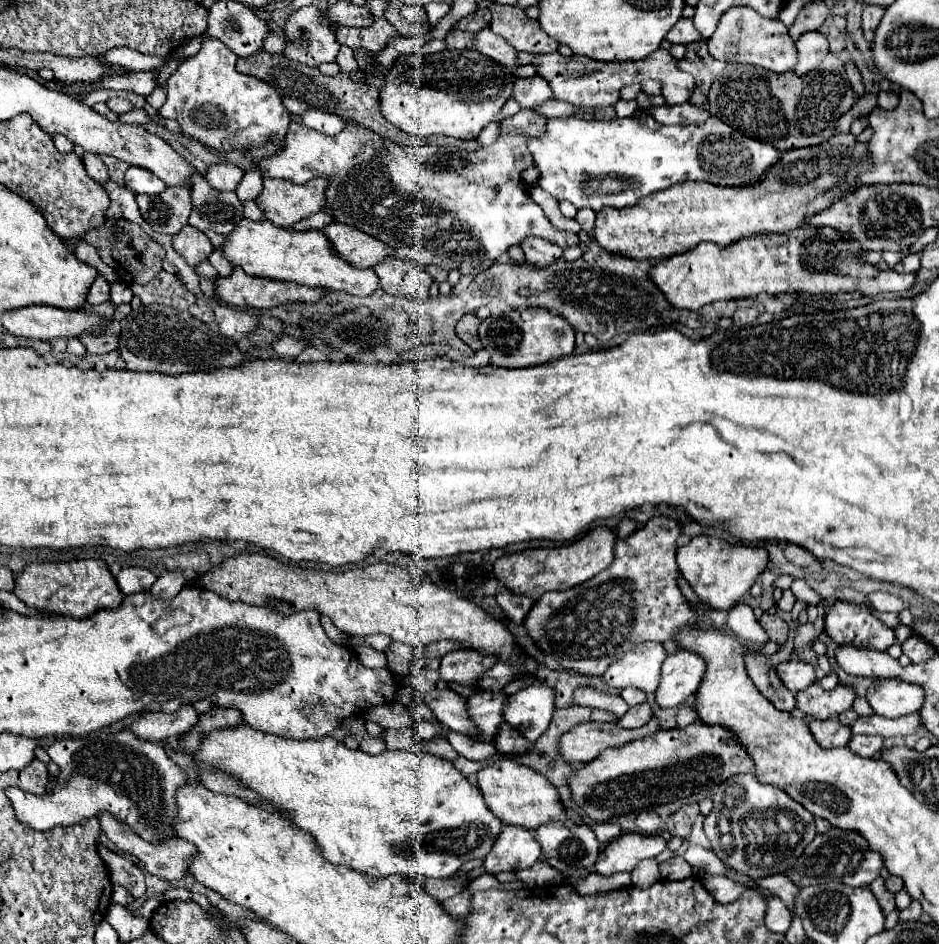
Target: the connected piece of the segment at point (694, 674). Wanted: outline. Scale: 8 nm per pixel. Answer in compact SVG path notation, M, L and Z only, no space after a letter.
M678 651L662 665L662 681L656 691L660 707L680 707L686 697L694 695L706 673L704 659L692 651Z

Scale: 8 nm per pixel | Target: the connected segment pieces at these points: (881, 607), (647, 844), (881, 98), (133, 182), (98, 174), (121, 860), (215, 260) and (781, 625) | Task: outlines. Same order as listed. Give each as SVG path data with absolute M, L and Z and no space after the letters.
M880 591L878 593L870 593L866 599L880 613L888 613L888 611L900 613L900 611L906 609L906 605L904 605L904 601L900 597L894 597L894 595L888 595L888 593L880 593Z
M624 833L610 841L594 863L594 871L602 875L614 875L620 871L632 871L640 861L652 859L666 849L666 841L660 835Z
M880 91L878 93L878 107L880 109L894 109L898 105L898 95L892 91Z
M130 167L124 175L124 181L126 187L136 195L158 195L162 189L166 189L166 185L154 177L154 173L142 167Z
M84 153L84 165L88 175L98 181L98 183L106 183L108 181L108 167L104 165L104 161L96 155L96 153Z
M98 845L98 851L100 851L102 859L104 859L106 865L108 865L112 883L126 887L134 899L138 899L138 897L142 897L142 895L146 893L142 869L138 869L130 859L126 859L126 857L122 857L122 855L116 855L116 853L110 853L110 851L108 851L106 847L102 847L102 845Z
M214 247L212 249L212 255L210 255L210 259L208 259L210 263L212 263L212 267L218 271L218 275L230 275L232 273L232 265L230 265L230 261L226 259L226 255L224 255L224 251L220 249L220 247Z
M762 615L760 617L760 625L768 633L770 641L774 641L778 647L784 647L790 627L788 627L788 623L782 617L778 617L778 615Z

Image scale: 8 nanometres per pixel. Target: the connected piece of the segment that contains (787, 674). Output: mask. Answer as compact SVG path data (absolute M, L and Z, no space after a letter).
M790 659L786 663L776 665L776 673L778 673L780 681L786 685L786 689L792 693L802 691L802 689L806 689L806 685L812 685L816 681L812 665L798 661L798 659Z

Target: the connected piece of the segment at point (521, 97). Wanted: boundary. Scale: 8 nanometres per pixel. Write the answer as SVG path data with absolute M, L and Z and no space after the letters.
M540 75L514 79L514 99L520 103L520 107L538 107L552 99L550 85Z

